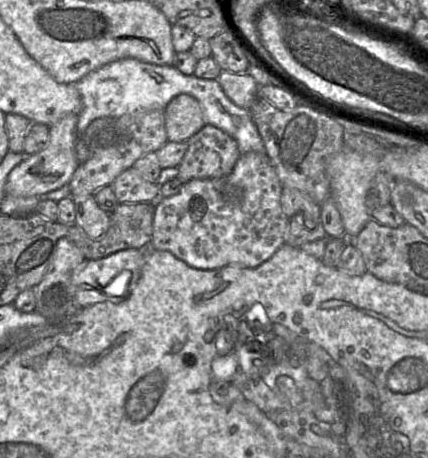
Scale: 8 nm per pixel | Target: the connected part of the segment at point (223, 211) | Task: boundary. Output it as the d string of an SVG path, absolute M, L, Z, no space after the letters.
M265 152L240 155L232 172L216 179L193 179L182 185L178 194L158 198L154 202L153 235L150 247L168 251L189 266L212 270L228 265L255 268L270 257L286 241L289 218L280 203L282 184Z

